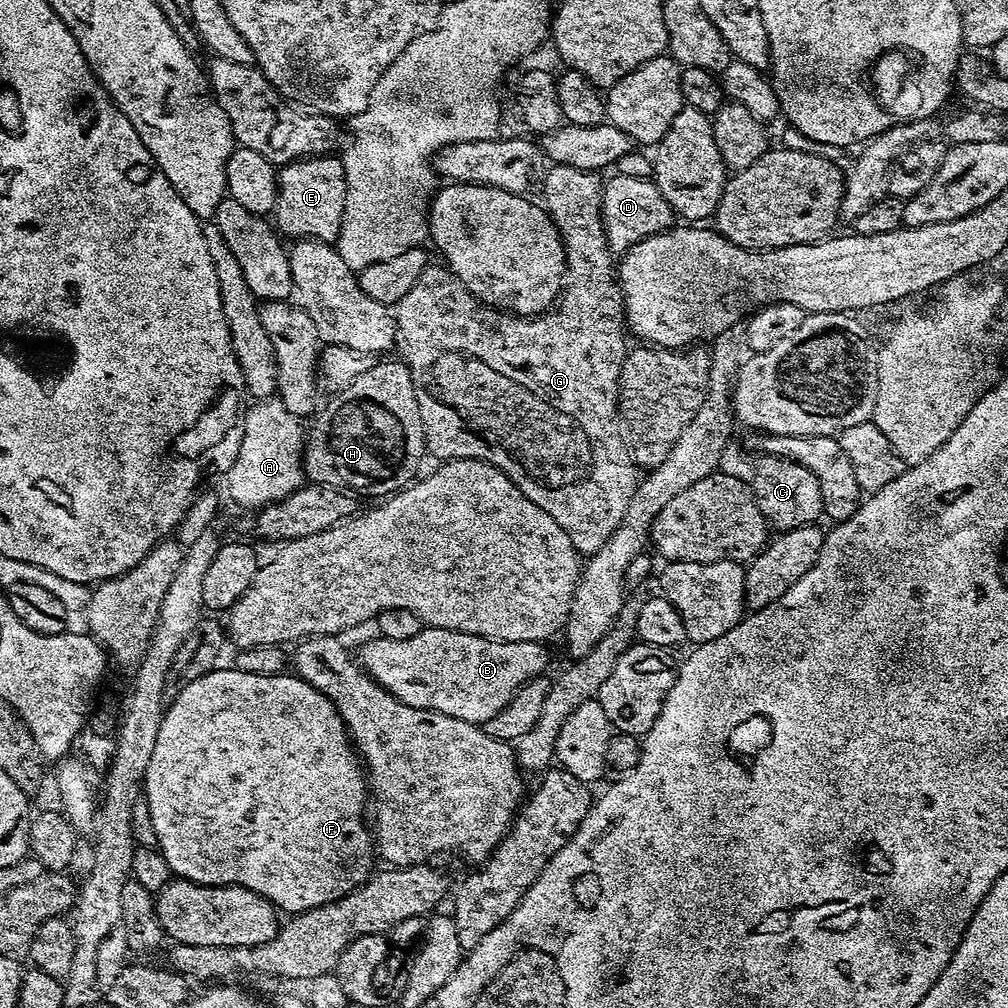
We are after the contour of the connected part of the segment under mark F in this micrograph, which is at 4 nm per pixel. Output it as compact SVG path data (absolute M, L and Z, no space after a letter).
M235 666L219 668L206 671L202 678L194 678L184 685L165 707L158 742L154 742L154 754L150 754L150 766L144 775L142 796L149 804L157 845L170 870L181 880L193 880L199 884L237 884L246 890L254 890L276 905L281 913L288 912L284 914L308 912L350 894L373 871L374 841L366 823L364 772L352 751L347 729L336 708L327 696L295 674L259 676L240 672Z

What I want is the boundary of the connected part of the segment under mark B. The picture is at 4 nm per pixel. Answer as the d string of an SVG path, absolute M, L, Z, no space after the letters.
M427 626L421 627L414 638L375 639L361 646L358 663L390 695L411 708L450 714L450 718L462 718L462 722L481 726L494 718L525 682L541 675L548 664L548 652L544 649L547 647L538 640L487 640Z

